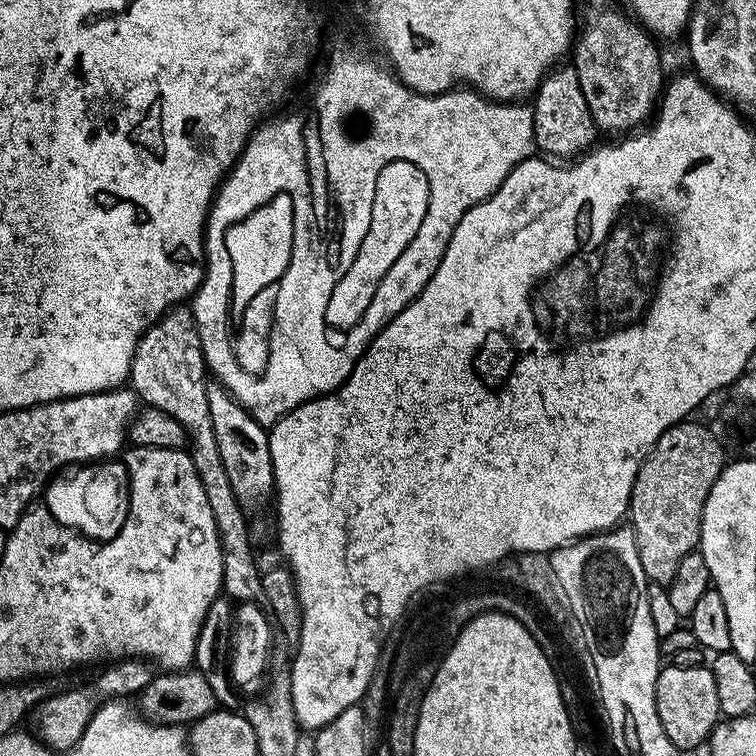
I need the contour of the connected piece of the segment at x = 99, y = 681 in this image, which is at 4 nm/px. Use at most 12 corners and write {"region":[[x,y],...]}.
{"region":[[122,658],[85,688],[53,691],[30,721],[58,754],[110,700],[139,697],[154,668]]}

